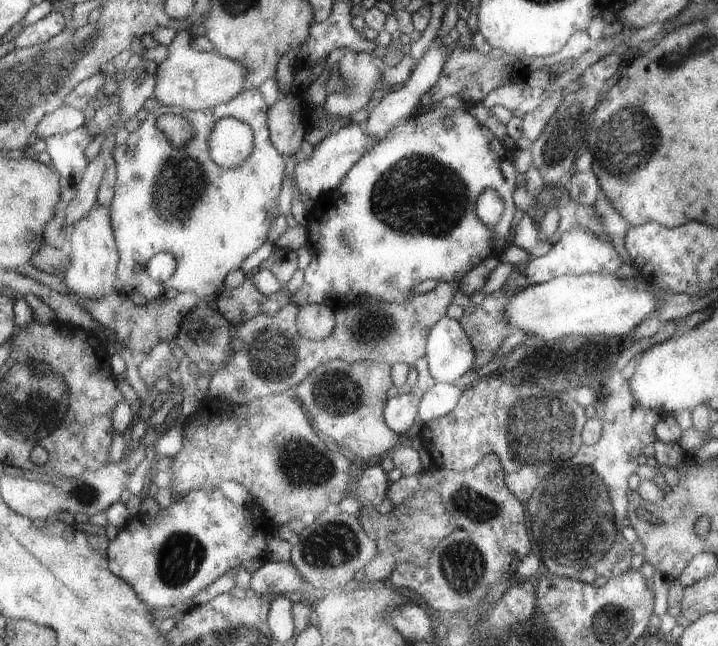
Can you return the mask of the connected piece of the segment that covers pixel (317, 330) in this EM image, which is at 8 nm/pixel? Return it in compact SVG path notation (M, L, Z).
M311 303L300 307L298 331L306 339L321 340L333 334L336 327L336 311L326 304Z

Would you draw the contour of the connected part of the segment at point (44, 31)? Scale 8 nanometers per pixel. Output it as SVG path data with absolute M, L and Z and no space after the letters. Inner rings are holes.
M61 10L53 11L45 18L39 19L21 31L15 40L16 47L30 47L47 42L50 38L63 32L68 27L68 20L61 13Z

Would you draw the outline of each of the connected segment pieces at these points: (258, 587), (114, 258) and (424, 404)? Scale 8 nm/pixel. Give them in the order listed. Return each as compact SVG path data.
M266 559L263 566L252 573L249 593L267 597L270 601L279 595L303 590L303 580L292 561Z
M95 205L86 217L74 224L69 241L72 244L72 261L63 275L68 289L79 296L93 299L117 293L120 254L112 227L110 207Z
M433 383L419 399L416 418L421 424L447 414L460 397L461 390L451 383Z

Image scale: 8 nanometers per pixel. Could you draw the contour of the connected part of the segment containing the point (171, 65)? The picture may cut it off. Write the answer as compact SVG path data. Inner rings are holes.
M189 29L178 32L167 47L167 59L158 66L158 83L153 96L158 104L172 107L174 111L213 108L231 102L246 89L248 68L242 62L220 55L215 50L193 49L193 37Z

